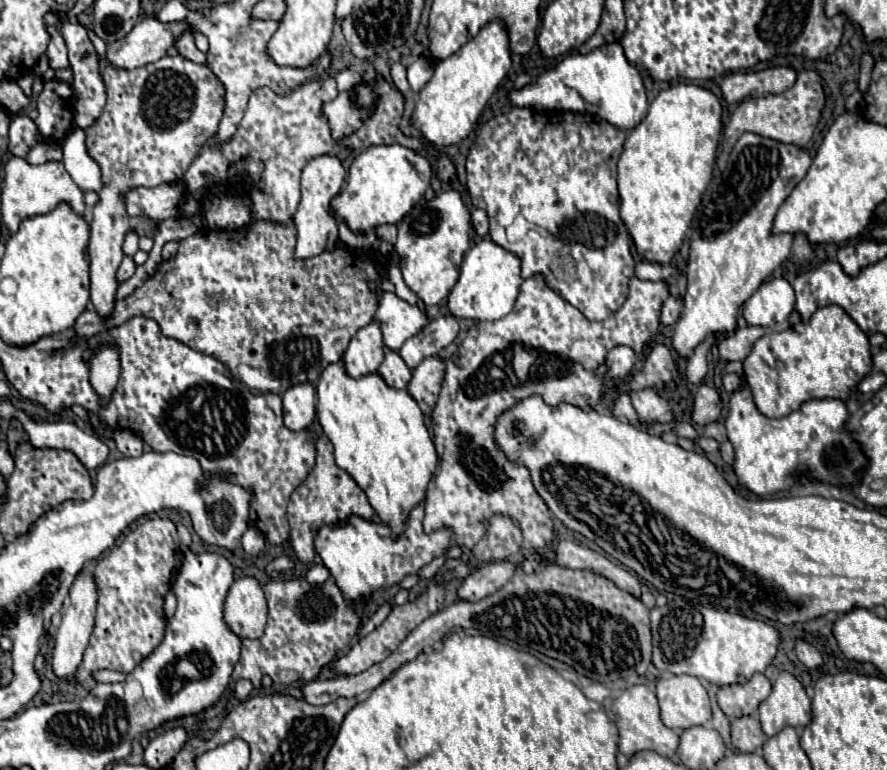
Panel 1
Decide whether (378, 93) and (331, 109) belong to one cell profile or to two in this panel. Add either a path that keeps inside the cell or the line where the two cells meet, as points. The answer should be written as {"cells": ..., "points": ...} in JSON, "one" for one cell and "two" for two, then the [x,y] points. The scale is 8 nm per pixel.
{"cells":"two","points":[[339,143],[341,140],[351,137],[363,125],[363,122],[371,117],[372,107],[359,106],[355,102],[354,90]]}

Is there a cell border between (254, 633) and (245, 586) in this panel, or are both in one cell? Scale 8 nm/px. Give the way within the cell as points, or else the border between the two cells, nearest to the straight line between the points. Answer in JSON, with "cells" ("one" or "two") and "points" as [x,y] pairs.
{"cells":"one","points":[[244,618],[236,589]]}

